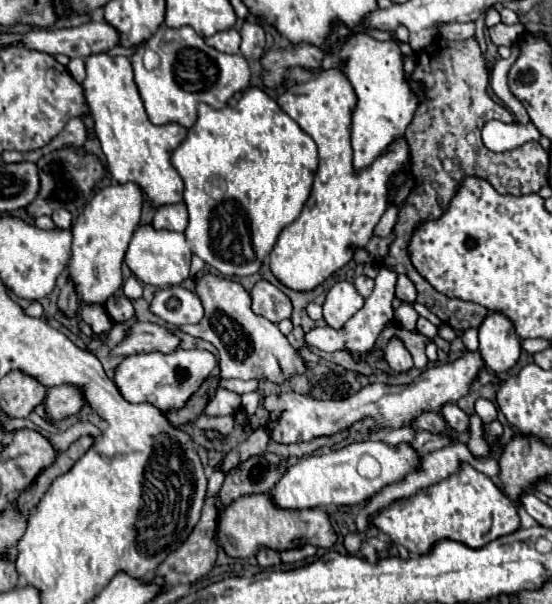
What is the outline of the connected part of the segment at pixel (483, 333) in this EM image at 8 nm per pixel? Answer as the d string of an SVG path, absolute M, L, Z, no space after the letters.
M489 312L479 326L479 352L485 366L501 374L511 370L521 354L521 342L513 322L501 312Z

